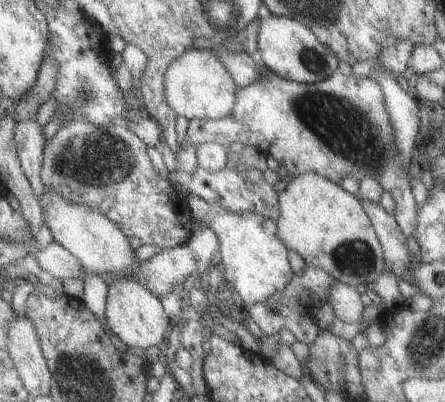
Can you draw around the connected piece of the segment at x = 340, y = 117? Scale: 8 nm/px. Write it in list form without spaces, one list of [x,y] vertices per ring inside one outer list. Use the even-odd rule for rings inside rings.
[[[262,68],[260,80],[246,87],[237,87],[235,96],[234,107],[226,117],[188,121],[184,136],[185,146],[182,146],[181,143],[178,144],[174,154],[175,169],[168,174],[168,180],[185,186],[193,171],[198,167],[193,147],[199,143],[217,143],[228,148],[232,142],[239,142],[243,147],[253,147],[266,156],[271,155],[278,165],[281,164],[285,168],[285,172],[289,176],[296,177],[305,173],[315,173],[334,183],[338,183],[348,175],[355,176],[358,182],[363,177],[374,178],[377,184],[391,195],[396,206],[397,226],[405,238],[410,238],[416,225],[417,210],[408,183],[411,177],[407,169],[400,167],[392,126],[375,79],[371,76],[355,77],[351,73],[344,76],[336,70],[331,76],[319,82],[303,84],[281,78],[274,72]]]

